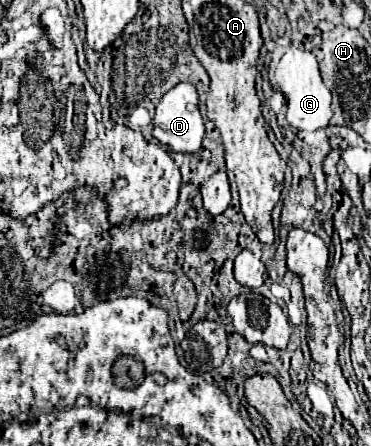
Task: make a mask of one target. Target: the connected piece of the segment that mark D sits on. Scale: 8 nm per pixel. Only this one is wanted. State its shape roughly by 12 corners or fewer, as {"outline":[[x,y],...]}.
{"outline":[[180,82],[156,106],[152,136],[194,154],[204,138],[198,94]]}

